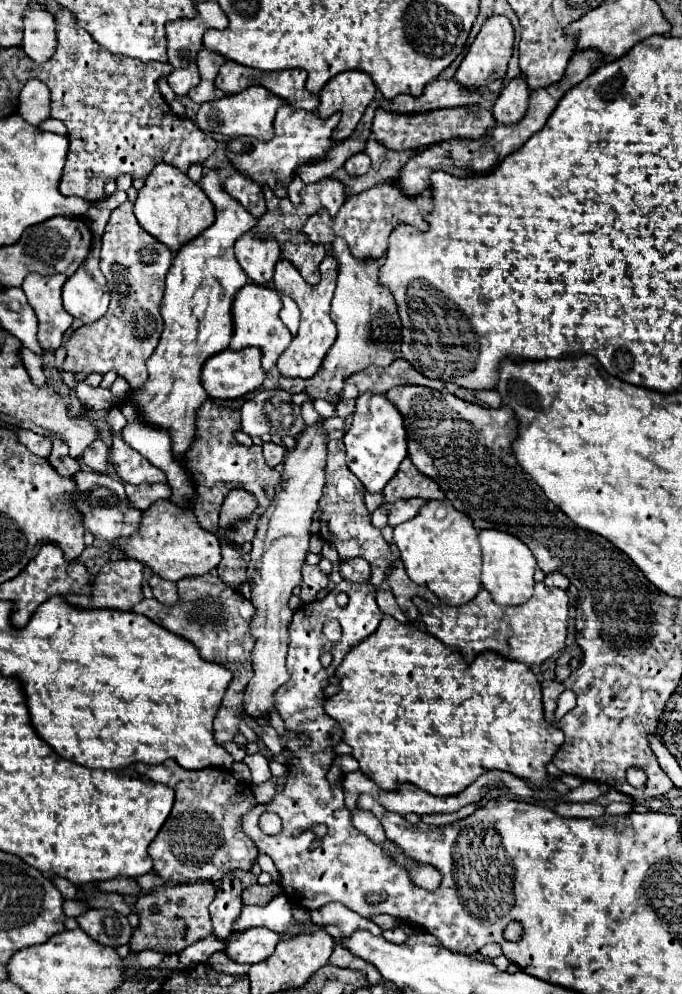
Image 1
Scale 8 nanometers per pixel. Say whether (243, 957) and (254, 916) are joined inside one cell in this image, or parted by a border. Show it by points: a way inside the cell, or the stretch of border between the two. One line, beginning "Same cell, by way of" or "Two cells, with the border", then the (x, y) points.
Two cells, with the border (232, 934), (249, 931), (254, 927), (265, 927), (266, 929), (269, 929), (270, 931), (274, 931), (274, 933), (277, 933), (281, 937), (281, 940)

